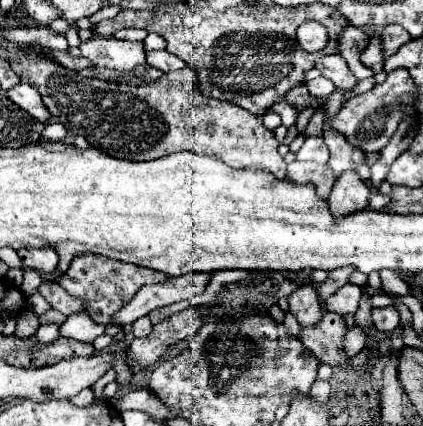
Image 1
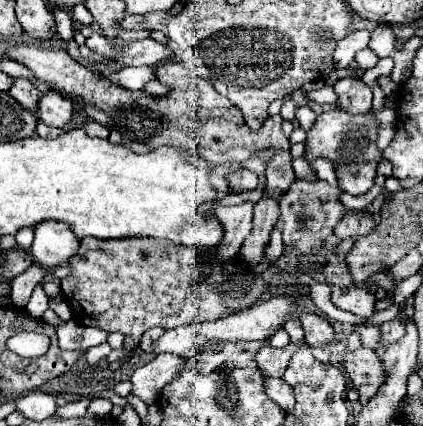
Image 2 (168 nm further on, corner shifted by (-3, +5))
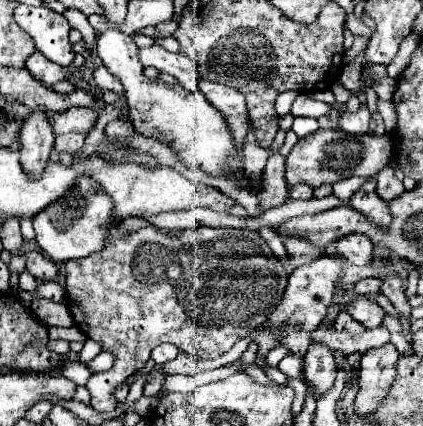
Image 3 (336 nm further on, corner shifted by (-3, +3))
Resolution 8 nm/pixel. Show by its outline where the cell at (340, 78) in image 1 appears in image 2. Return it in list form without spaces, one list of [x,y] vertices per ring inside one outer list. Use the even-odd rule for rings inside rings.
[[[340,79],[334,85],[338,107],[350,115],[368,113],[372,107],[372,89],[360,79]]]

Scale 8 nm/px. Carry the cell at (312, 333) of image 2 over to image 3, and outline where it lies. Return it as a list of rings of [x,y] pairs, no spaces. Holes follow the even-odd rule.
[[[316,341],[310,345],[306,357],[304,357],[304,369],[310,383],[316,385],[316,397],[320,397],[336,379],[338,365],[334,351],[328,349],[324,343]]]

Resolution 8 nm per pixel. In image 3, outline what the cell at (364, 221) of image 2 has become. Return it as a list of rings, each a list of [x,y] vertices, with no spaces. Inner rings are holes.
[[[344,235],[334,243],[336,253],[346,257],[352,265],[366,265],[372,259],[372,241],[366,235]]]

